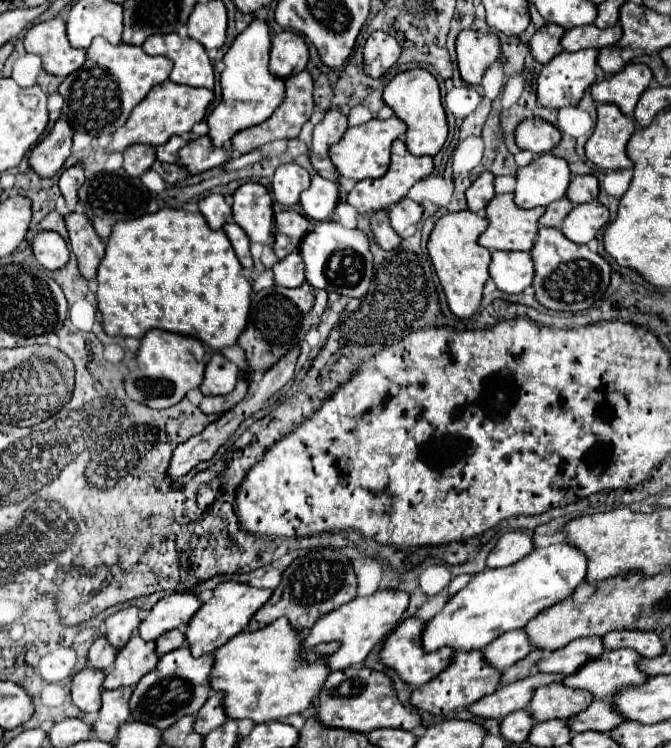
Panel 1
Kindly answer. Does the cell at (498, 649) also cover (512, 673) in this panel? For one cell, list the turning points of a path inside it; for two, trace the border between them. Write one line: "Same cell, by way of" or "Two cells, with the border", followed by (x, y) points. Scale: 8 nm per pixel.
Two cells, with the border (502, 671), (509, 668), (509, 666), (514, 666), (517, 662), (523, 660), (523, 658), (526, 658), (534, 649)

